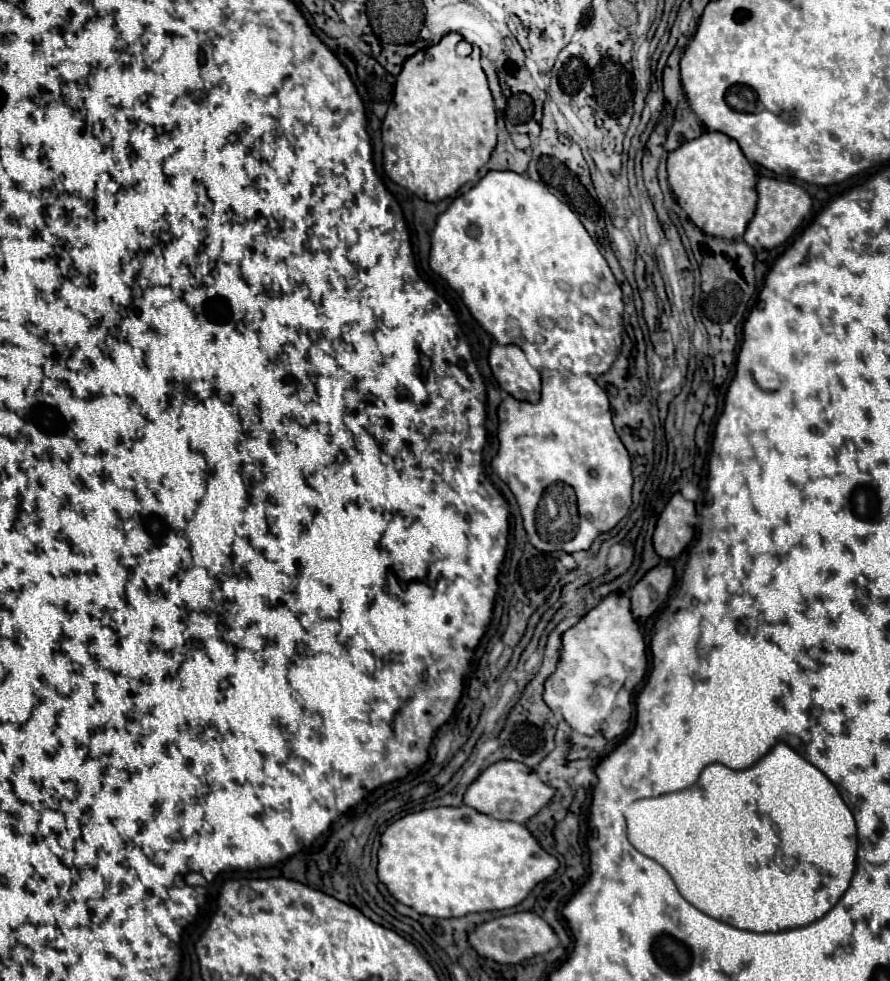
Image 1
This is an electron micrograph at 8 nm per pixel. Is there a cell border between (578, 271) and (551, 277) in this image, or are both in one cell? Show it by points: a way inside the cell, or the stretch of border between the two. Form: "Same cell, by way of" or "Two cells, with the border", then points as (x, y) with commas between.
Same cell, by way of (565, 277)

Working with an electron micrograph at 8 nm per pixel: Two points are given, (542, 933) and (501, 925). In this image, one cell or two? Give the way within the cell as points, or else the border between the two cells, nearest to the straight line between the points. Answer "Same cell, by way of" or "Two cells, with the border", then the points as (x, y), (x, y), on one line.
Same cell, by way of (536, 924)

